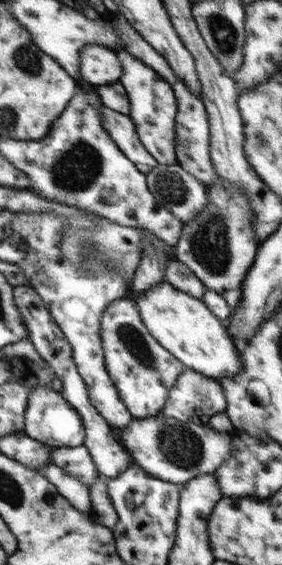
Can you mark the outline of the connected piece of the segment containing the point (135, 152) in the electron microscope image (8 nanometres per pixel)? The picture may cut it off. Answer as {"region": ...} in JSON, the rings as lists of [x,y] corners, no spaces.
{"region":[[[104,104],[100,105],[100,113],[103,113],[103,125],[111,134],[112,140],[140,168],[141,173],[148,175],[153,168],[159,165],[156,158],[145,149],[136,124],[128,114],[109,109]]]}

